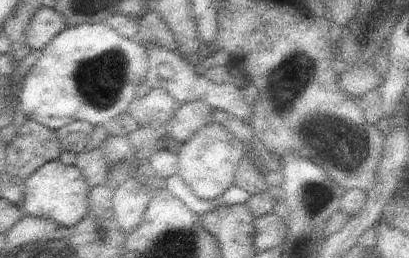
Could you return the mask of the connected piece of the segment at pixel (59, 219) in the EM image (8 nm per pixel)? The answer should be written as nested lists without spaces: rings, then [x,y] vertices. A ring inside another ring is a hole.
[[[51,159],[37,168],[28,178],[22,190],[23,214],[53,220],[60,226],[78,224],[88,212],[89,196],[86,180],[74,165],[64,165],[59,159]]]

